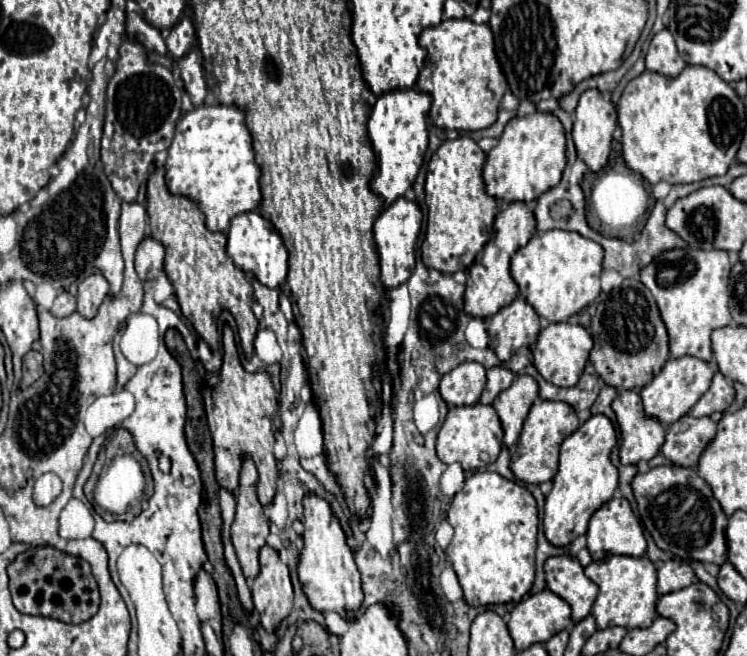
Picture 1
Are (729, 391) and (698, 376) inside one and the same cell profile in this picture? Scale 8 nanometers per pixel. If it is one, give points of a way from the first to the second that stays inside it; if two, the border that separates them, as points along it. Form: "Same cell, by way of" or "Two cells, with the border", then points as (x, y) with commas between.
Two cells, with the border (690, 413), (691, 408), (699, 401), (699, 398), (707, 392), (715, 372), (718, 371)

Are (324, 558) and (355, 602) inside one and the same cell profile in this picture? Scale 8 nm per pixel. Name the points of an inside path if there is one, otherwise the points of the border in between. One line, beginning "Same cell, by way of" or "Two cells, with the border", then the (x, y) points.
Same cell, by way of (334, 583), (346, 582)

